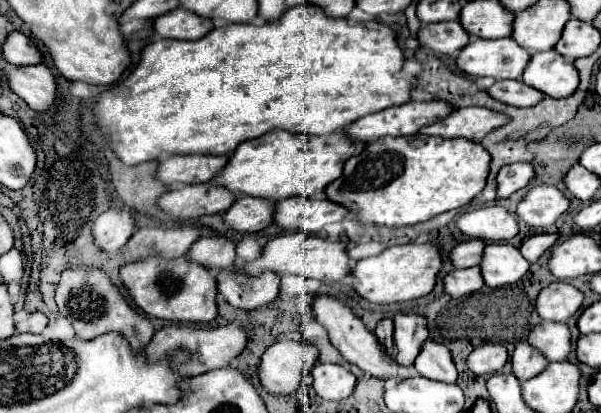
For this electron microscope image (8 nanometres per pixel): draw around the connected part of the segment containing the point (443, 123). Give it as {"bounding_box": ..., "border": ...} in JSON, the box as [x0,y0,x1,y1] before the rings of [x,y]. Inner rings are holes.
{"bounding_box":[418,107,508,141],"border":[[[464,107],[464,109],[454,109],[448,117],[422,127],[418,133],[420,135],[438,135],[444,139],[456,139],[464,137],[470,141],[480,141],[486,133],[502,127],[508,117],[502,113],[494,113],[490,109],[482,107]]]}

